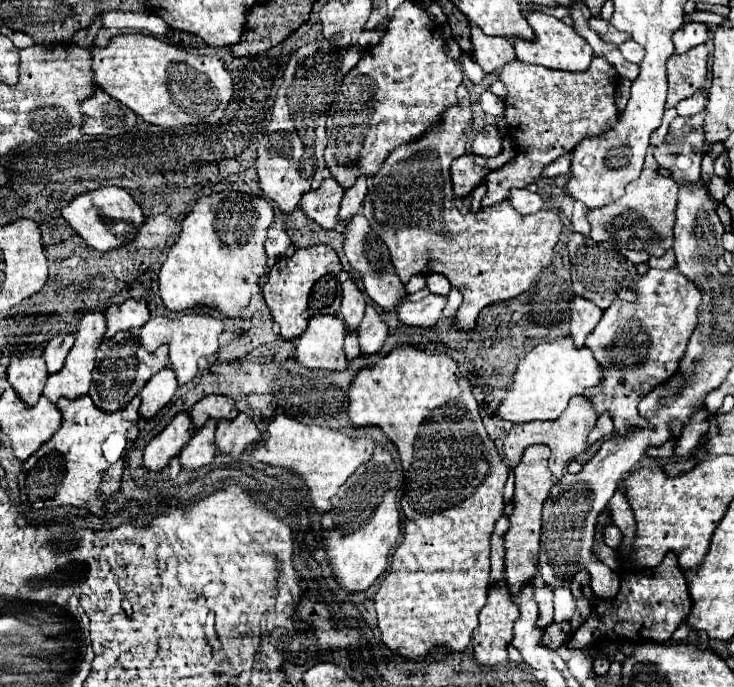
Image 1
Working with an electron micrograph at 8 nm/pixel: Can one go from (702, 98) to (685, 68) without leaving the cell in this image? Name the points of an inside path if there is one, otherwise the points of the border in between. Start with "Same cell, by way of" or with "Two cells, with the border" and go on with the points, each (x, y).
Two cells, with the border (675, 108), (680, 101), (688, 99), (694, 93), (702, 90)

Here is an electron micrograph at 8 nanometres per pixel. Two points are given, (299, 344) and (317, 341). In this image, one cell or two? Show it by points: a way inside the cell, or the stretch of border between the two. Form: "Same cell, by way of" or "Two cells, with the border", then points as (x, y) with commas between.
Same cell, by way of (308, 343)

